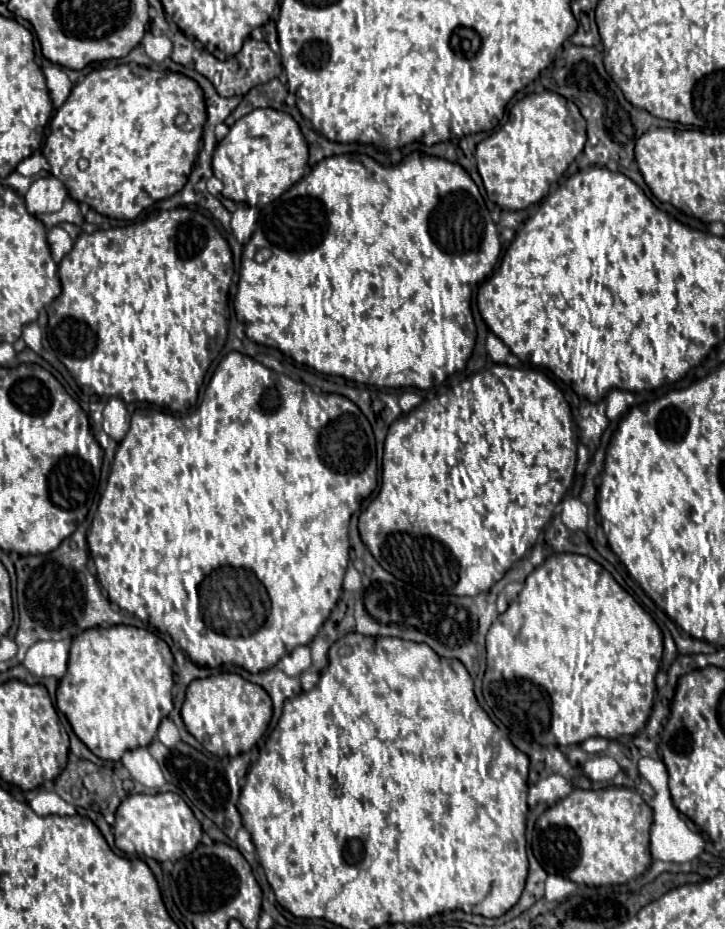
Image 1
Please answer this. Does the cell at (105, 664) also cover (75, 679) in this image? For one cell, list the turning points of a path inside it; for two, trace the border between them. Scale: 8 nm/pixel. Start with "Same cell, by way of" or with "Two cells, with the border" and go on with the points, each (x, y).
Same cell, by way of (90, 668)

